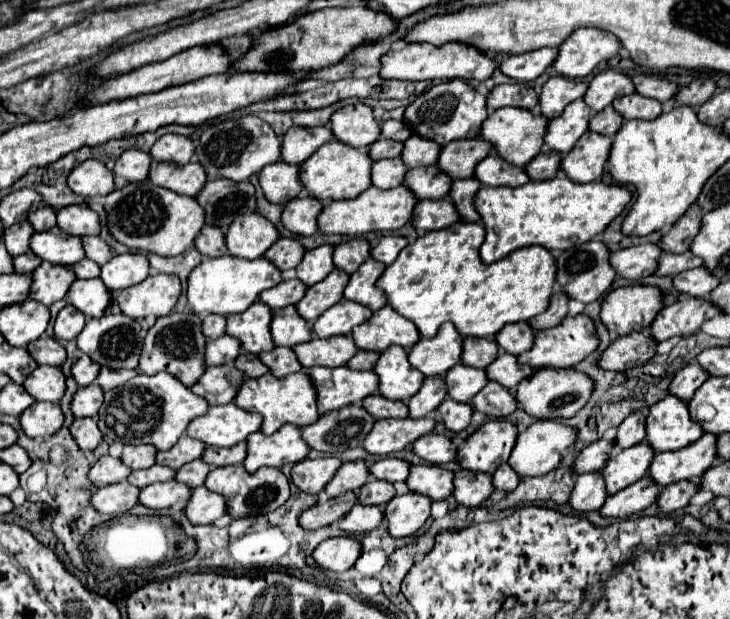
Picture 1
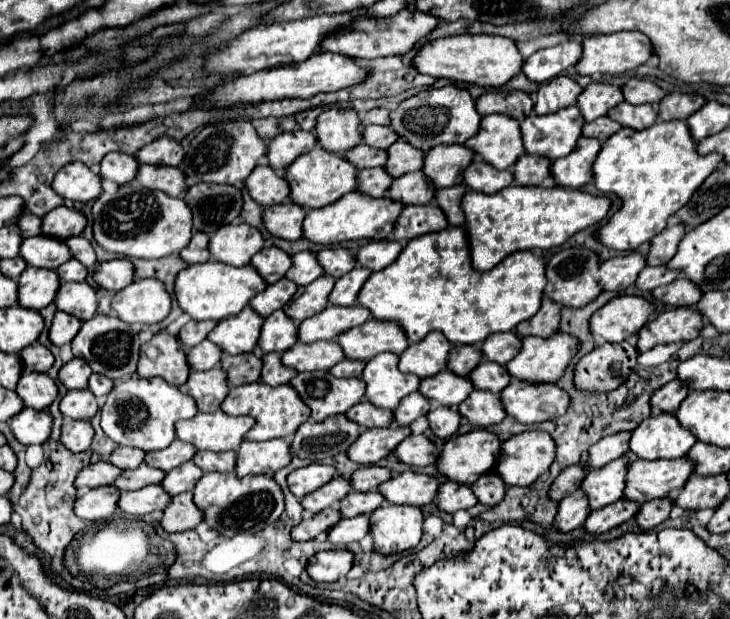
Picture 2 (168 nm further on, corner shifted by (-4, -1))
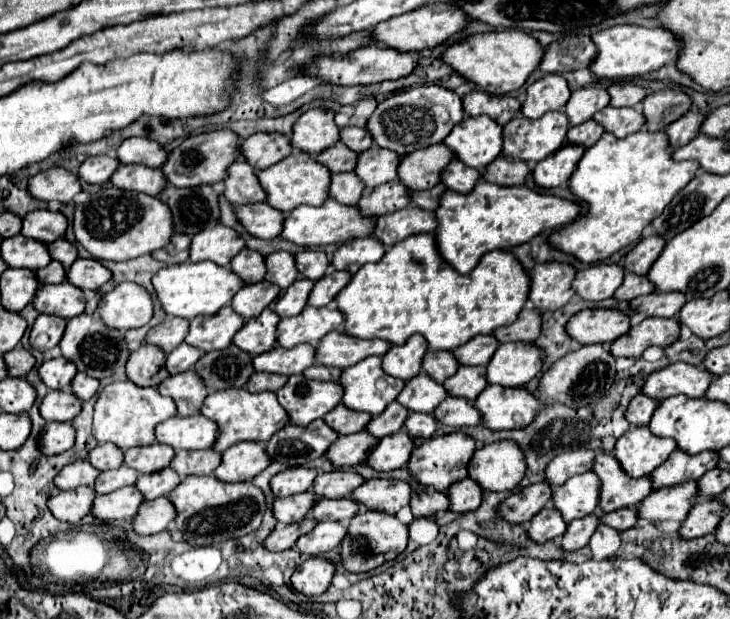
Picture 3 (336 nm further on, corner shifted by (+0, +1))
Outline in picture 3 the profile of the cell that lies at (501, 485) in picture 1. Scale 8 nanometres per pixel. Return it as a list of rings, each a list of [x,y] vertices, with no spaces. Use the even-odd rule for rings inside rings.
[[[472,478],[454,482],[452,488],[448,490],[448,496],[452,502],[450,510],[452,512],[472,512],[482,504],[482,494],[484,490]]]

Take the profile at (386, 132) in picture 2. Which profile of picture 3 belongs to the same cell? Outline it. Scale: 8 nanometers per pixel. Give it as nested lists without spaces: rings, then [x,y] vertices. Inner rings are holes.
[[[346,126],[340,130],[340,140],[352,148],[354,152],[362,152],[362,150],[368,150],[374,140],[372,140],[372,134],[366,130],[366,128],[356,128],[356,126]]]

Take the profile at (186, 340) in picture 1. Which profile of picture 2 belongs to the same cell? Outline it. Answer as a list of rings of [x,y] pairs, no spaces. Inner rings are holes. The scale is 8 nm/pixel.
[[[160,332],[150,342],[142,344],[136,372],[140,378],[158,376],[172,386],[182,386],[190,370],[176,336]]]

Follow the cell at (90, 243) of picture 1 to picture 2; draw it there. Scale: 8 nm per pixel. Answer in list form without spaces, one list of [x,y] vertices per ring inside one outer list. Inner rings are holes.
[[[74,236],[74,238],[68,238],[66,242],[68,242],[68,248],[70,248],[72,256],[74,256],[80,264],[84,264],[86,268],[94,268],[94,266],[96,266],[94,248],[92,248],[92,244],[90,244],[86,238]]]

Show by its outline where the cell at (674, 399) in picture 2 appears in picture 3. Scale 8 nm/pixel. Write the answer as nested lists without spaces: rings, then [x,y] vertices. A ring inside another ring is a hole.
[[[638,394],[638,396],[630,402],[630,406],[628,406],[628,410],[626,410],[626,420],[628,420],[630,424],[644,426],[644,424],[650,422],[650,418],[652,418],[652,414],[654,414],[654,410],[656,410],[658,404],[660,404],[658,398],[648,398],[646,394]]]

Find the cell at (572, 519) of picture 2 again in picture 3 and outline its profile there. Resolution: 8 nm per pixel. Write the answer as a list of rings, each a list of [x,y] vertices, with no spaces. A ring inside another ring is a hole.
[[[546,506],[544,510],[540,510],[540,514],[536,514],[530,524],[528,524],[528,536],[538,542],[544,544],[548,540],[558,540],[562,538],[562,534],[566,532],[566,520],[562,518],[560,510],[556,510],[554,506]]]

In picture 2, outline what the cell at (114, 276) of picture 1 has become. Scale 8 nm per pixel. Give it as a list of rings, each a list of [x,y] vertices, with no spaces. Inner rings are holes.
[[[124,258],[110,260],[110,262],[98,264],[92,278],[100,288],[118,292],[118,290],[122,290],[124,286],[128,286],[132,282],[132,270],[134,270],[132,264]]]

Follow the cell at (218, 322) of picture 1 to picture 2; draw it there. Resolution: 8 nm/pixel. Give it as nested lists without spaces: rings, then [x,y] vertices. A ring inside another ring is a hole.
[[[190,320],[188,324],[184,324],[184,326],[178,330],[176,338],[180,340],[180,344],[184,344],[184,350],[188,350],[188,348],[200,344],[214,326],[216,326],[214,320],[204,320],[204,322]]]

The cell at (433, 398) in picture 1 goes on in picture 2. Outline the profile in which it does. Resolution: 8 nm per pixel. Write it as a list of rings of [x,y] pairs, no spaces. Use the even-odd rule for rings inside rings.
[[[412,392],[408,394],[400,406],[394,410],[394,422],[398,426],[408,426],[410,422],[414,422],[416,418],[424,416],[430,410],[430,402],[420,394],[420,392]]]

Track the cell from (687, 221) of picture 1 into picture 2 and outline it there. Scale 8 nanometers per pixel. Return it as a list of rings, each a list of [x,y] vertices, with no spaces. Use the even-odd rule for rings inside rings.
[[[674,222],[672,226],[664,228],[658,236],[650,240],[650,250],[646,254],[646,262],[650,266],[662,266],[672,260],[672,256],[678,250],[680,240],[684,238],[684,226],[680,222]]]

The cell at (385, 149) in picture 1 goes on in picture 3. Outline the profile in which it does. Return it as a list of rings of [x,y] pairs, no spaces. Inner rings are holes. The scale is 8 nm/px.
[[[338,142],[336,146],[318,154],[316,160],[326,164],[332,172],[352,172],[358,162],[358,152],[352,152],[346,144]]]

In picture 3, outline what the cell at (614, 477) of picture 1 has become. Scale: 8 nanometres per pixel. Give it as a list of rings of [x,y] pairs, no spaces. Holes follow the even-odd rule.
[[[590,470],[576,478],[570,478],[562,486],[554,488],[552,504],[564,514],[566,522],[594,514],[600,502],[600,478]]]

